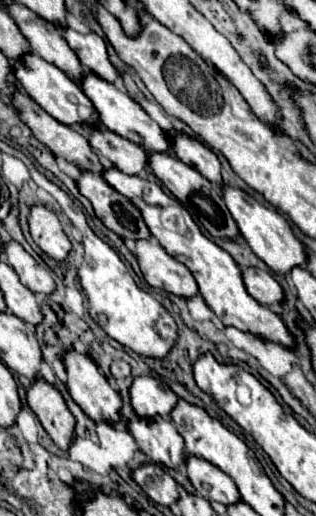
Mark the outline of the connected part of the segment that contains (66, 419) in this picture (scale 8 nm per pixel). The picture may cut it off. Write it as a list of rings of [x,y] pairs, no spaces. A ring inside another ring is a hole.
[[[36,380],[28,390],[28,406],[34,410],[44,430],[60,450],[68,450],[74,440],[76,418],[68,410],[62,394],[44,380]]]

